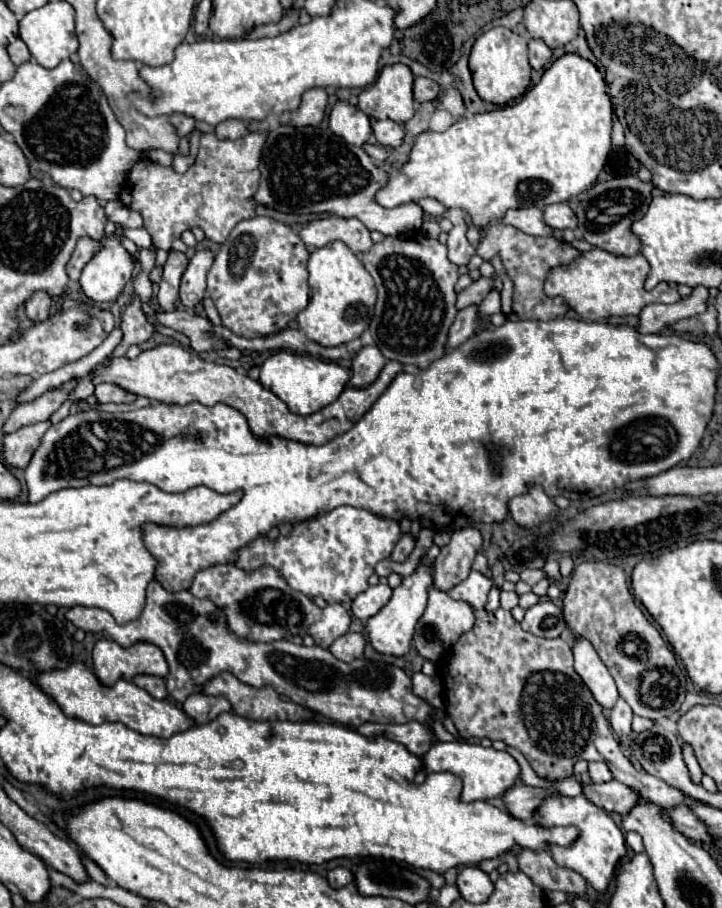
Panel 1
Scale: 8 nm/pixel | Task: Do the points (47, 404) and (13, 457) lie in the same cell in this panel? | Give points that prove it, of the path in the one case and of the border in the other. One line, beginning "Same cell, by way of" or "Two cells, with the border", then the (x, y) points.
Two cells, with the border (5, 436), (15, 433), (22, 427), (48, 420)

